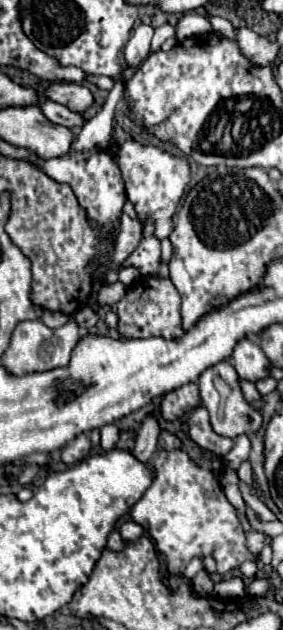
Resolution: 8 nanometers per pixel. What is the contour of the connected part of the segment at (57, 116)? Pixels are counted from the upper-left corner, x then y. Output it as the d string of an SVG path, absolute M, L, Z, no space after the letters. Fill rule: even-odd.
M45 100L45 102L41 104L41 110L43 110L43 114L45 114L53 124L61 124L61 126L67 126L67 128L75 128L75 126L83 126L83 124L85 124L83 114L73 112L73 110L69 110L67 106L61 106L61 104L51 102L51 100Z

